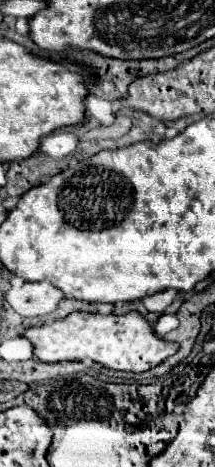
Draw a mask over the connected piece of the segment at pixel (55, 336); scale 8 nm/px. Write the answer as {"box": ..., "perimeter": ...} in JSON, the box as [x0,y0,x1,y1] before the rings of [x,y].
{"box":[23,313,179,373],"perimeter":[[[69,313],[51,325],[29,327],[23,333],[33,345],[33,355],[41,363],[57,363],[63,359],[91,359],[113,371],[143,373],[157,367],[161,361],[177,353],[179,343],[169,343],[157,337],[151,325],[137,313],[127,315],[97,315],[97,313]]]}

